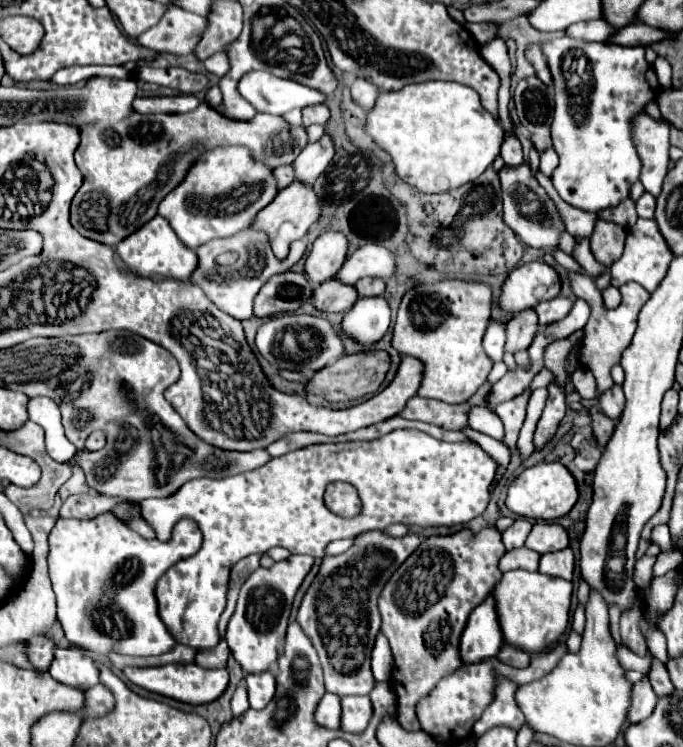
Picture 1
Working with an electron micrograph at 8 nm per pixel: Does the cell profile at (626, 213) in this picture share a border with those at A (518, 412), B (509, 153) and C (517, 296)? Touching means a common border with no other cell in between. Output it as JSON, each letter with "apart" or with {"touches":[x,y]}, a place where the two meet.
{"A":"apart","B":"apart","C":"apart"}

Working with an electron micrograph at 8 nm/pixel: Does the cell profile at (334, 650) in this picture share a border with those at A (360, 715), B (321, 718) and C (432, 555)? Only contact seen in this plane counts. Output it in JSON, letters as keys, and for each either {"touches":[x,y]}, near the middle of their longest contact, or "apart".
{"A":{"touches":[354,695]},"B":{"touches":[333,693]},"C":{"touches":[386,582]}}

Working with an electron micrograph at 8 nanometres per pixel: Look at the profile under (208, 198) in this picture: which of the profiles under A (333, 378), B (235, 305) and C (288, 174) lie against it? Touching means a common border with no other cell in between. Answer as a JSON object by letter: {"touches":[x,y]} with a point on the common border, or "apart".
{"A":"apart","B":{"touches":[223,237]},"C":{"touches":[276,180]}}

